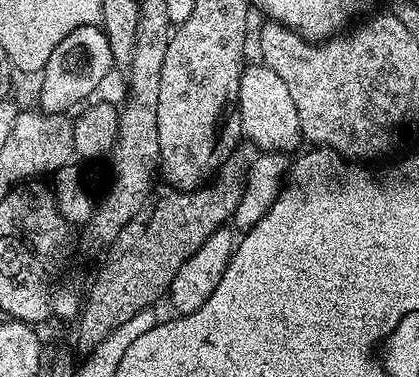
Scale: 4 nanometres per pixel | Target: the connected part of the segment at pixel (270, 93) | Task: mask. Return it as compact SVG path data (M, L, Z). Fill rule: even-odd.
M262 62L250 64L248 63L244 67L243 73L239 76L237 111L239 113L239 124L243 127L243 136L250 143L256 144L264 153L294 153L296 151L294 148L301 144L303 140L303 130L301 118L297 118L297 106L293 106L293 98L289 94L289 89L285 86L285 81L278 74L273 74L273 70L269 70L266 64Z

